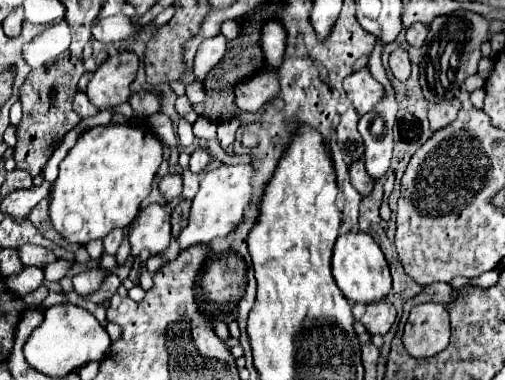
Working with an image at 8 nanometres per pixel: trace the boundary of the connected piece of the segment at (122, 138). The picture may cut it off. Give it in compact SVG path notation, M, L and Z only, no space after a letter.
M110 123L84 131L62 159L60 175L52 185L50 219L54 229L78 245L102 239L114 227L124 229L148 197L160 163L162 143L144 123Z

